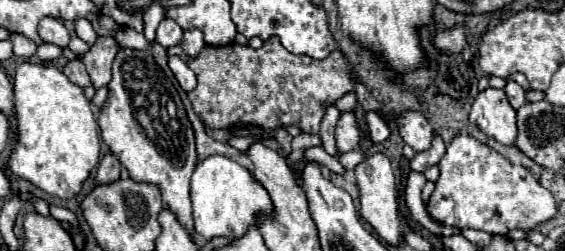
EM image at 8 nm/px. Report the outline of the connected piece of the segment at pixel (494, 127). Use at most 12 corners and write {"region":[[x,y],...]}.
{"region":[[482,90],[470,110],[486,136],[514,144],[516,112],[504,90]]}

